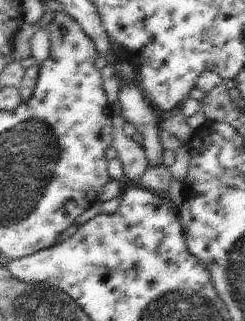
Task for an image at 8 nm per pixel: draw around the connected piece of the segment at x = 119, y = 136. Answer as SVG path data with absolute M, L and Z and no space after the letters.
M114 117L114 141L110 145L110 155L122 161L122 169L128 179L138 179L146 171L148 161L144 157L144 149L136 145L132 137L126 137L122 133L124 123L126 121L122 117Z

